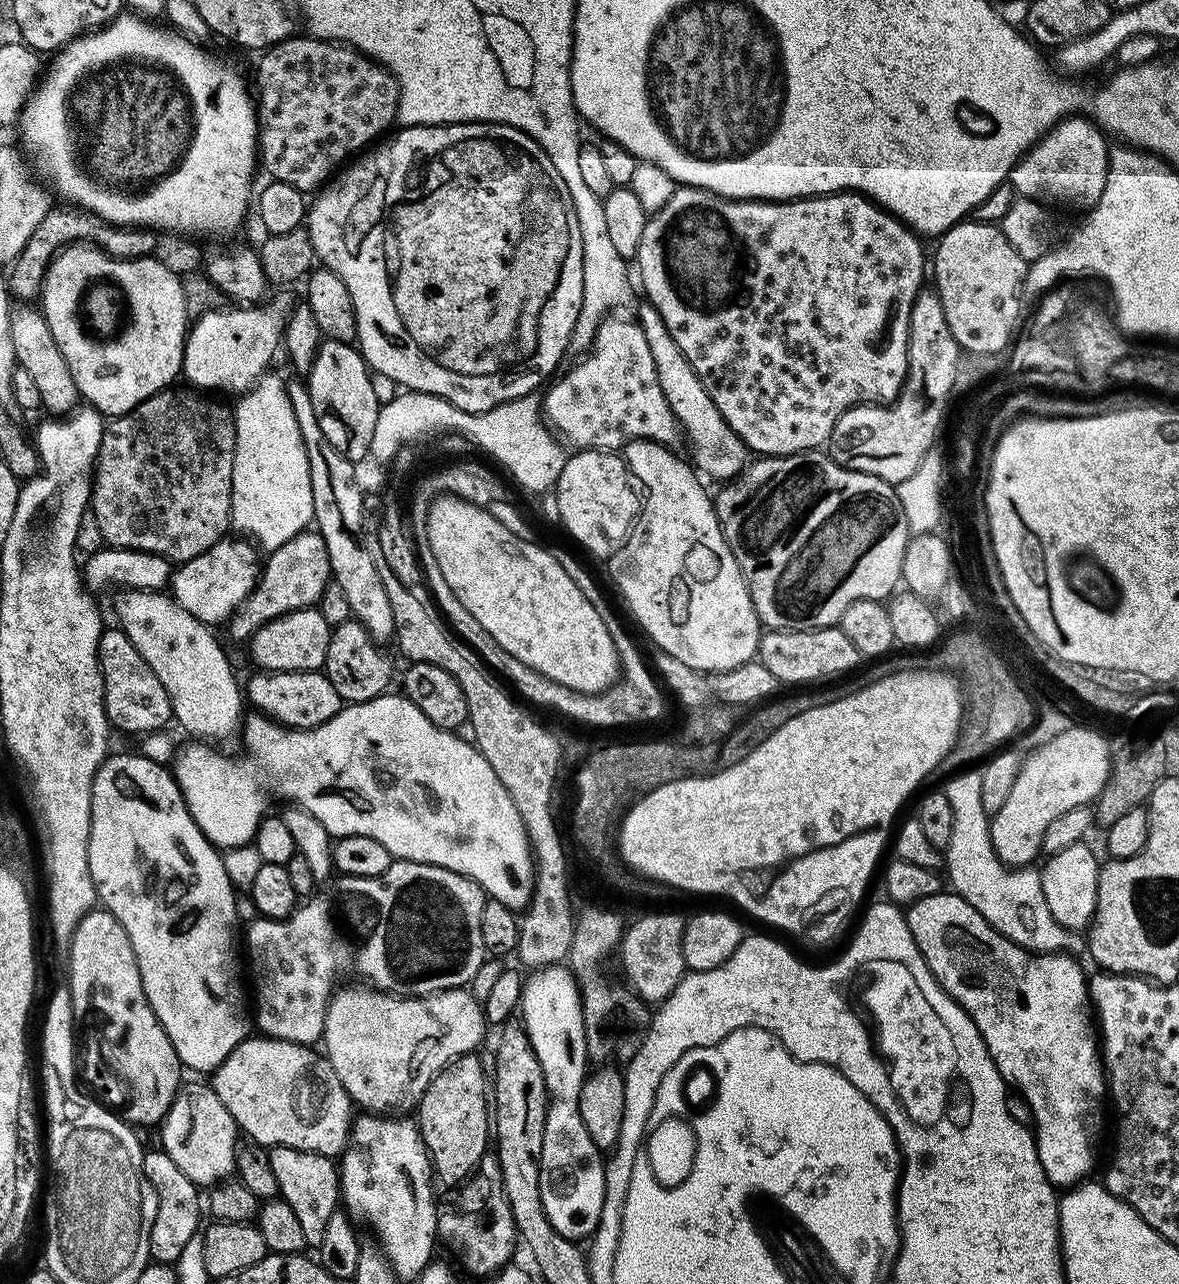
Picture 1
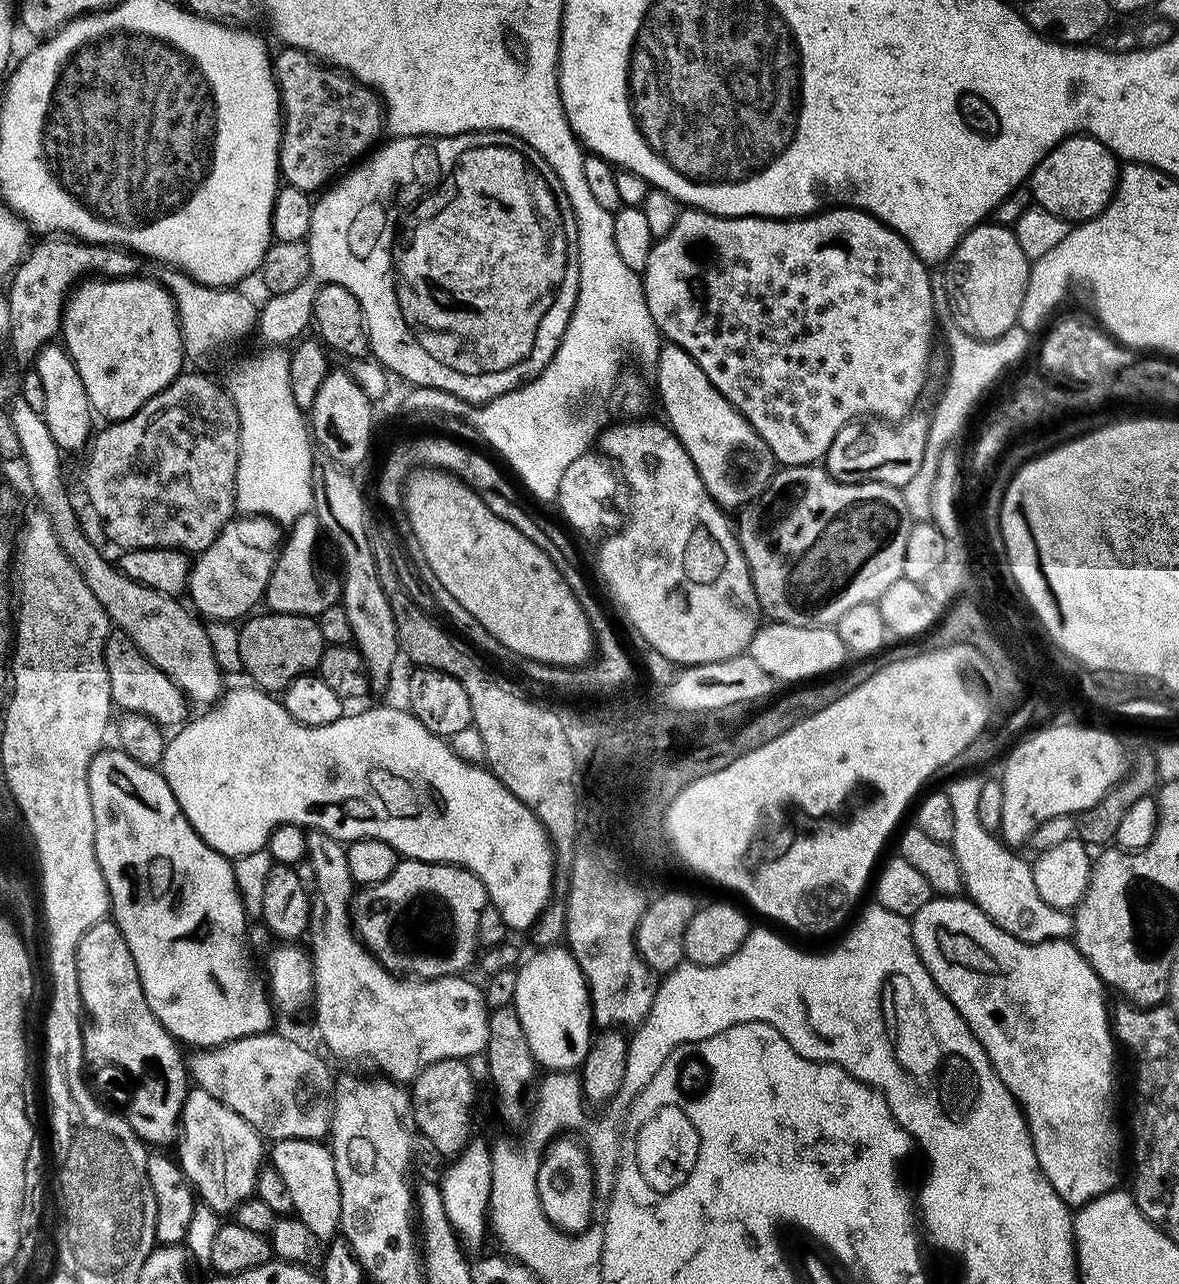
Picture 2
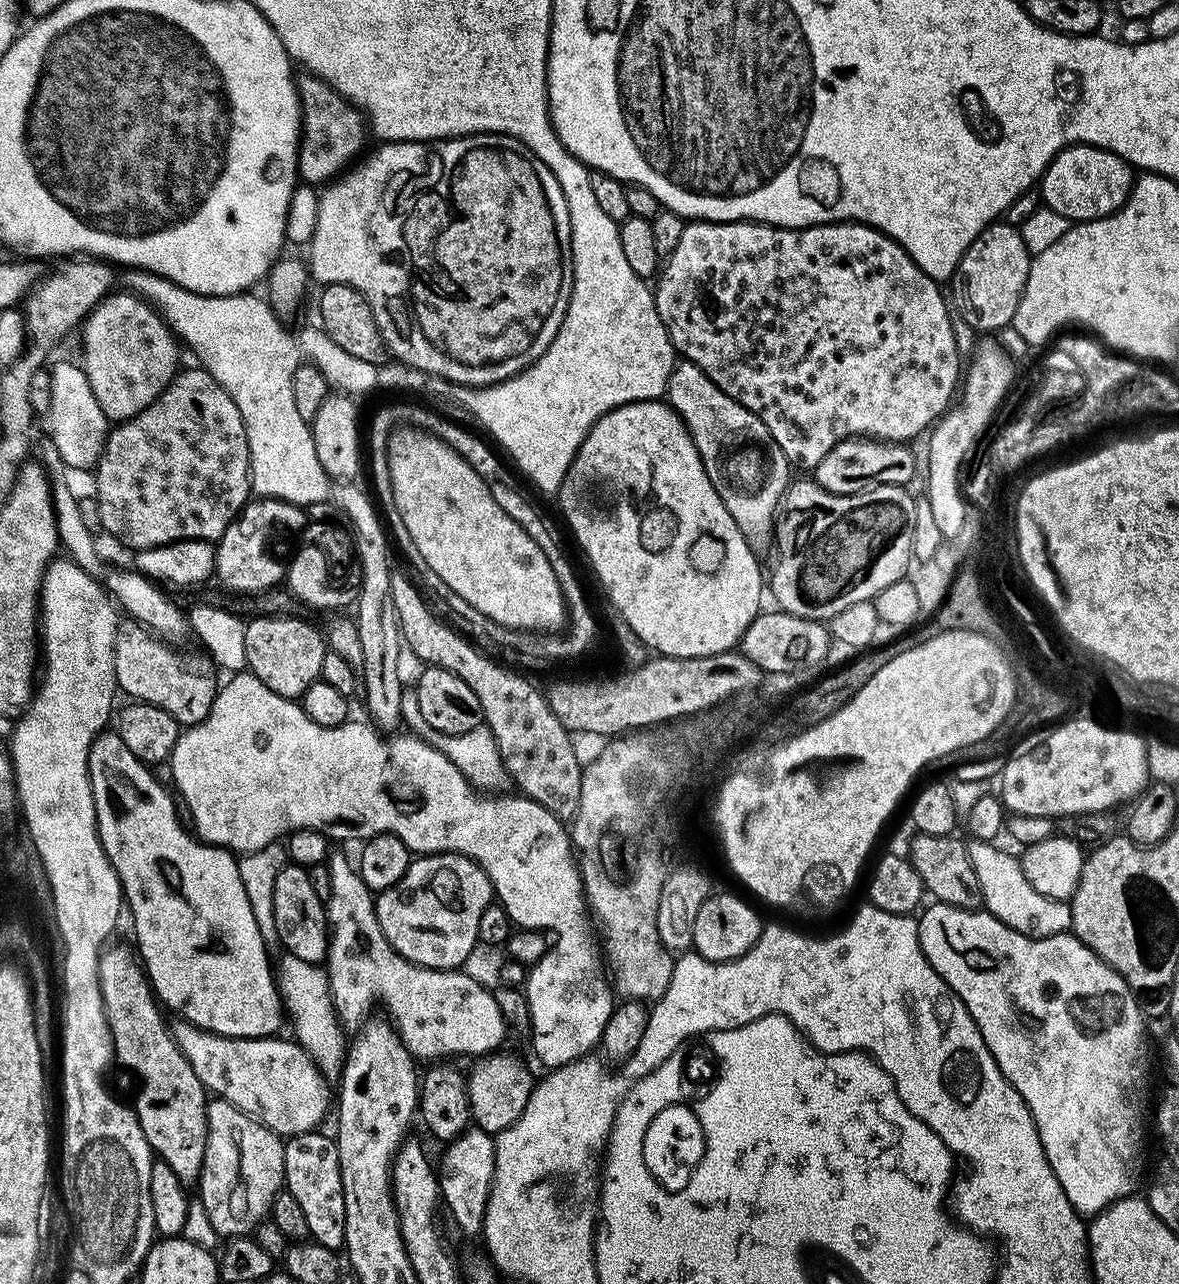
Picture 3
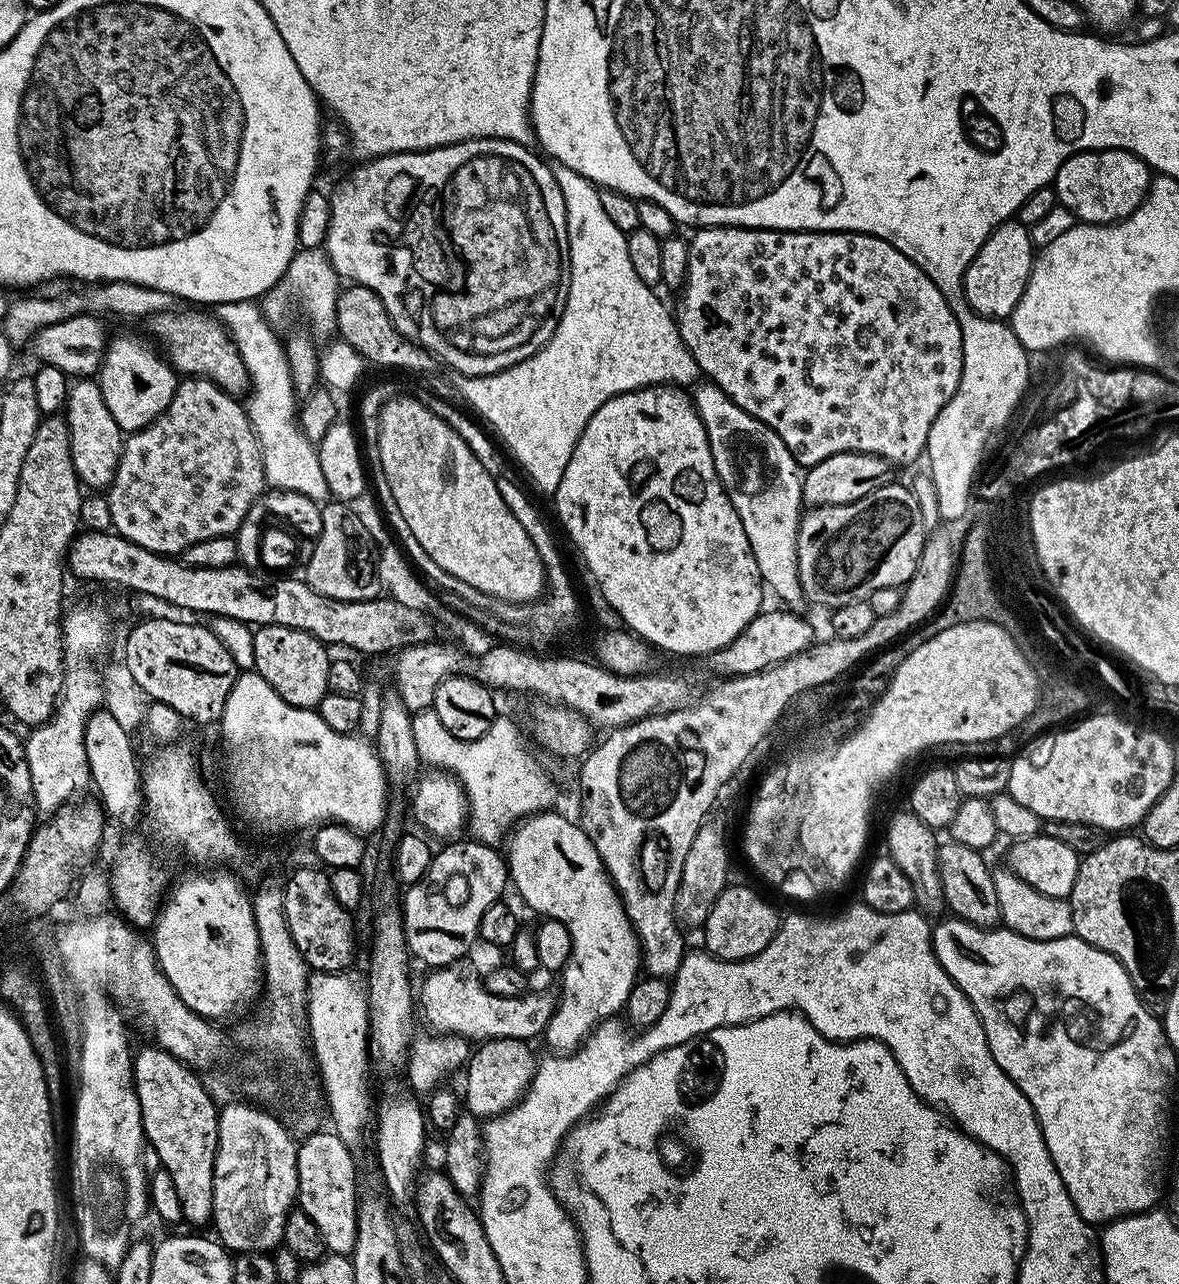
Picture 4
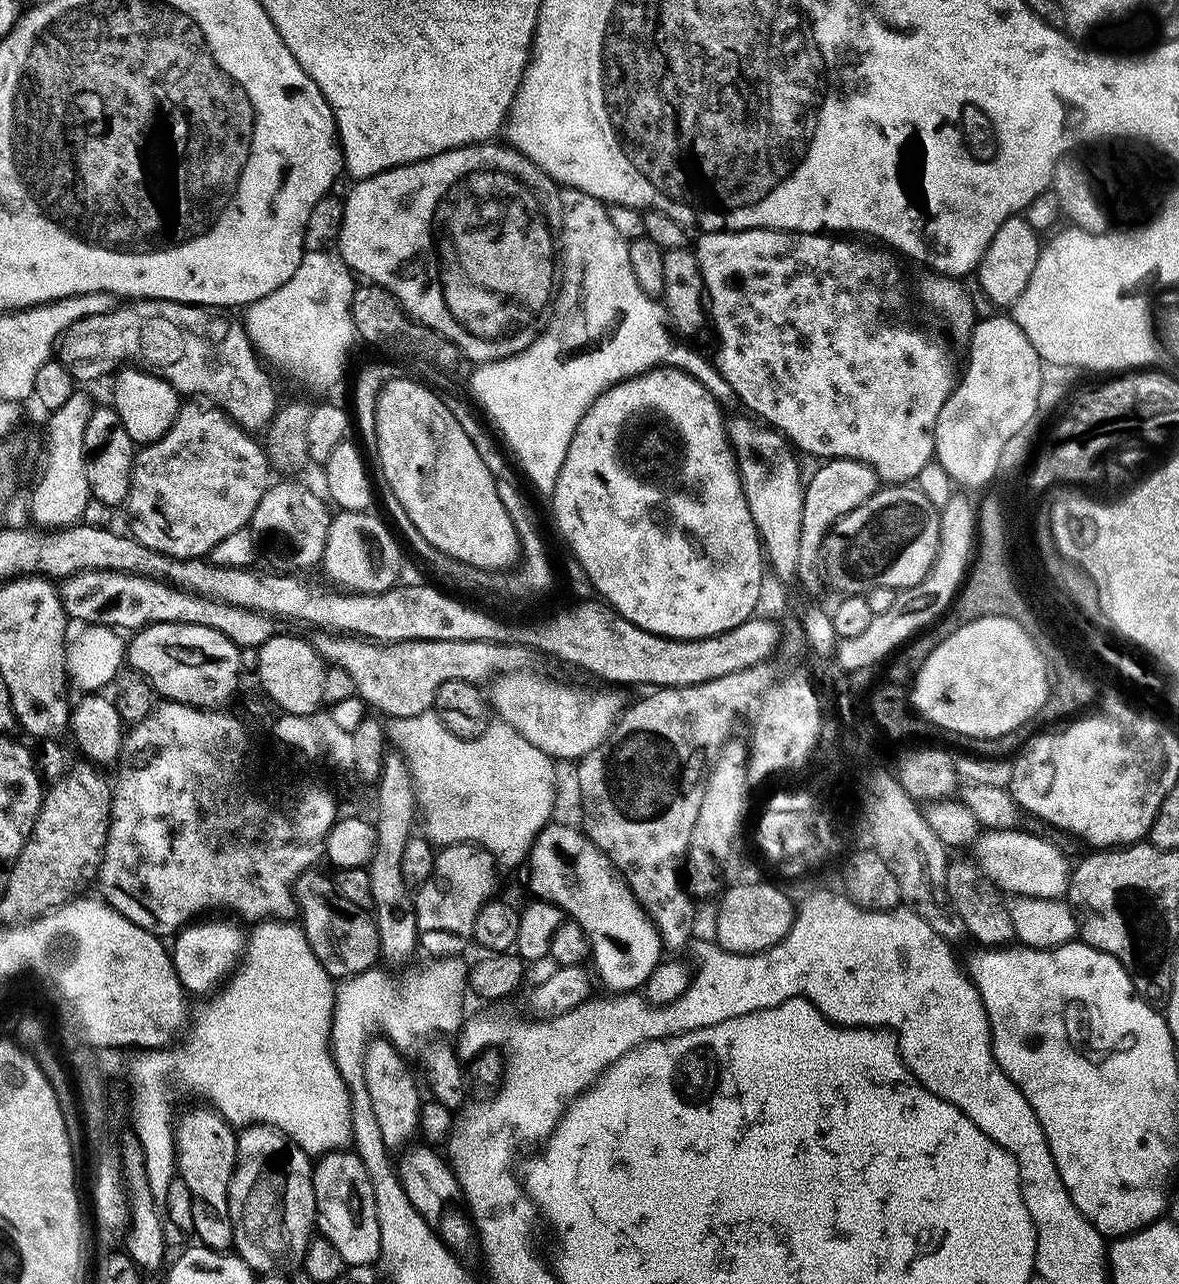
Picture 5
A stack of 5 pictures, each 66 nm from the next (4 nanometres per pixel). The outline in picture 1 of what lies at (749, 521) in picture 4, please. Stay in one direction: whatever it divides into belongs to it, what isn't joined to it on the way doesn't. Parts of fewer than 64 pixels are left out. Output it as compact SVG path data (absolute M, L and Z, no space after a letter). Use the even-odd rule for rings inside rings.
M650 303L641 304L638 323L646 334L646 342L650 342L650 354L654 354L654 366L658 370L662 394L666 394L666 402L674 418L679 420L686 440L688 436L688 444L692 447L691 459L695 467L705 477L713 476L720 480L719 482L736 479L750 463L750 449L742 442L742 438L738 438L738 434L734 434L734 430L730 430L726 418L722 418L718 406L714 406L714 398L710 398L706 386L692 369L688 359L682 354L682 350L678 350L678 342L670 338L670 330L666 330L662 314L658 314L658 310L654 310Z

